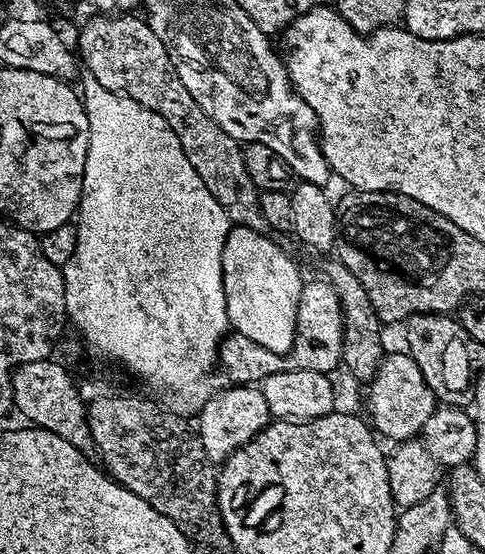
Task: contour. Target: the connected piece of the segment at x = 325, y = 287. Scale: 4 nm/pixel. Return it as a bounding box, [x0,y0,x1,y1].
[217,281,343,384]

